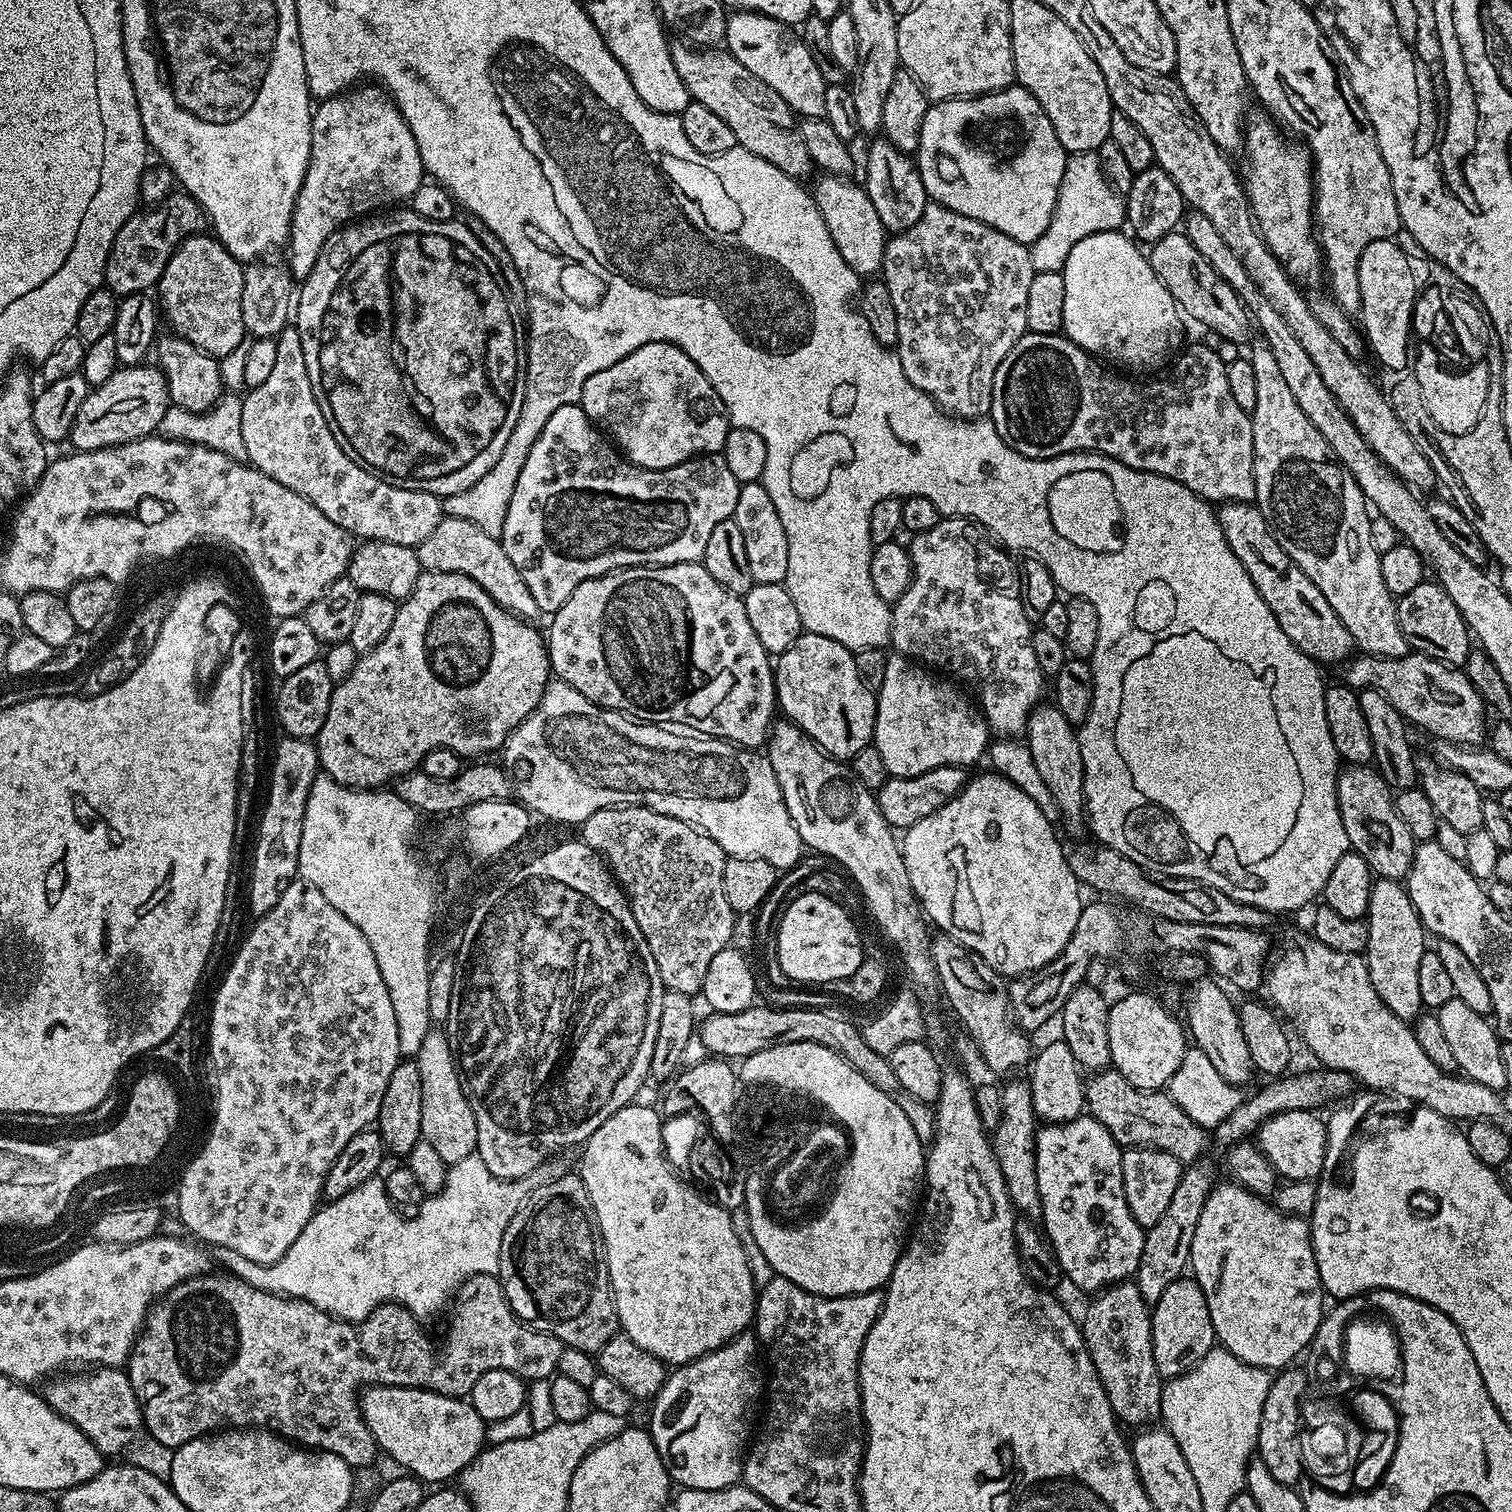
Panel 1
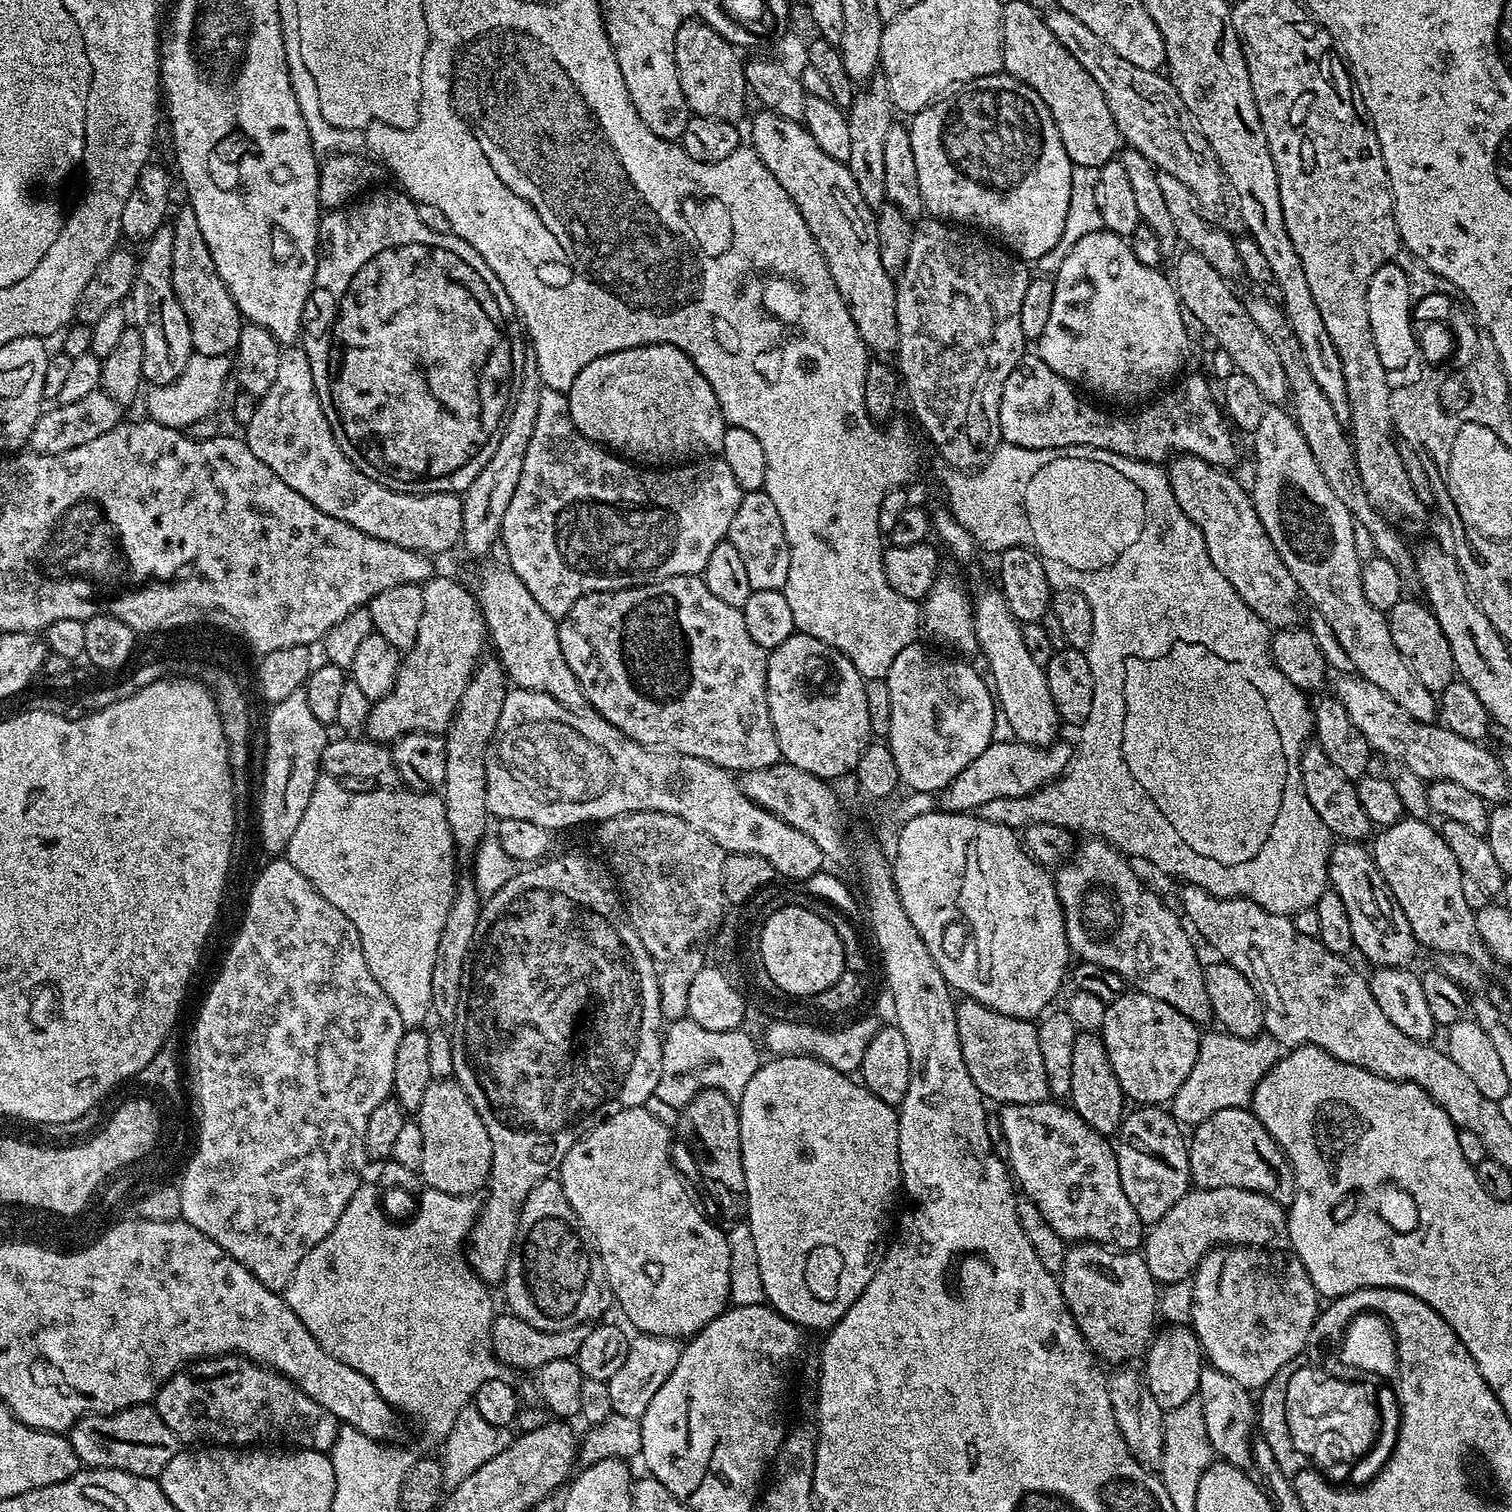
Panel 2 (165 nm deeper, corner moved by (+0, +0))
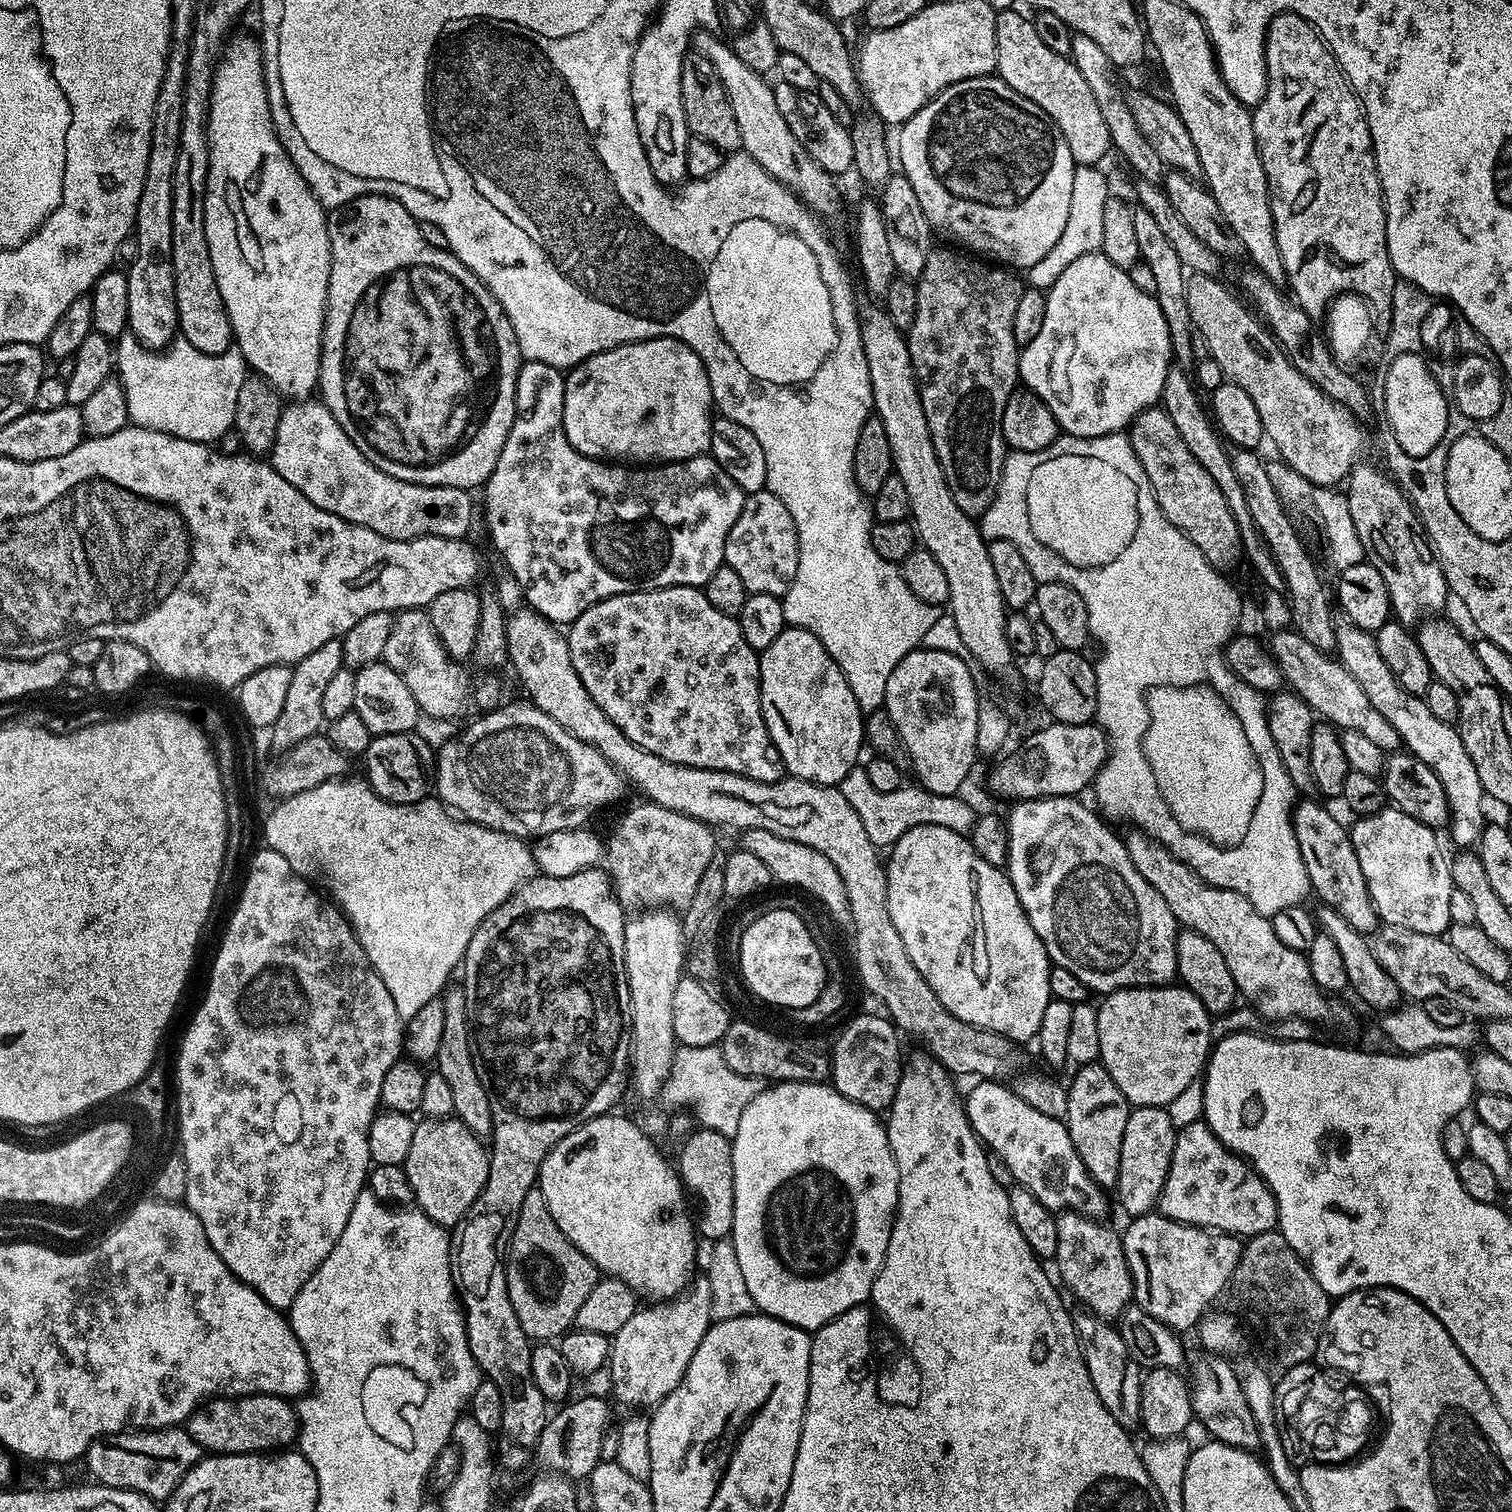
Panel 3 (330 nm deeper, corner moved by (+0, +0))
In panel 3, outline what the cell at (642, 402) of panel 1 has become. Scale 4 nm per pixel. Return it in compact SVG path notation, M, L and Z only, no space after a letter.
M659 336L653 340L639 340L633 344L623 344L605 352L591 356L589 360L582 361L567 373L564 382L564 429L566 438L583 456L599 458L605 462L627 462L632 466L659 466L661 464L676 464L680 460L689 460L695 456L711 453L710 434L714 419L714 405L708 375L703 362L681 340Z

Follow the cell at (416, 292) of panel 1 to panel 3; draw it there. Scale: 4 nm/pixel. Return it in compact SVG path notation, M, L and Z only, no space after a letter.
M359 196L340 208L327 213L328 241L330 242L330 282L328 305L324 311L324 333L320 347L320 383L318 396L334 414L338 426L350 434L350 442L386 474L402 482L454 486L465 490L479 489L494 470L502 454L502 446L516 417L516 379L522 363L520 347L510 326L510 318L502 310L498 298L447 248L435 248L422 238L416 217L402 206L400 200L389 196Z

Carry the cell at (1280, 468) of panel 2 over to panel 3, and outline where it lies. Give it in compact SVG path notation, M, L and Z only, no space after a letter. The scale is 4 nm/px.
M1347 622L1336 625L1335 655L1350 674L1354 674L1354 682L1362 686L1366 698L1370 698L1370 706L1394 726L1400 735L1400 743L1411 752L1434 774L1438 774L1438 782L1442 782L1442 790L1446 790L1448 803L1448 824L1452 828L1452 840L1460 850L1468 850L1479 841L1480 832L1484 829L1484 800L1486 793L1482 782L1478 782L1478 770L1474 770L1474 762L1470 762L1470 754L1466 754L1466 746L1462 746L1459 731L1452 724L1439 721L1430 712L1424 698L1404 691L1404 687L1394 678L1390 666L1382 662L1382 654L1378 654L1378 646L1373 633L1362 630Z

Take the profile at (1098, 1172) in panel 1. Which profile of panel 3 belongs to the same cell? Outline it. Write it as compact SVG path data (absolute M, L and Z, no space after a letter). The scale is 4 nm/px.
M980 1080L972 1089L969 1090L968 1096L964 1100L964 1109L968 1115L968 1121L972 1129L980 1137L985 1149L988 1152L998 1154L1010 1168L1015 1183L1021 1188L1030 1190L1042 1206L1046 1206L1053 1214L1061 1212L1081 1212L1091 1220L1103 1221L1104 1215L1108 1212L1108 1200L1105 1189L1099 1188L1090 1178L1086 1166L1082 1164L1082 1158L1078 1158L1078 1150L1068 1133L1068 1125L1065 1121L1046 1118L1042 1110L1034 1110L1007 1083L997 1082L994 1080Z

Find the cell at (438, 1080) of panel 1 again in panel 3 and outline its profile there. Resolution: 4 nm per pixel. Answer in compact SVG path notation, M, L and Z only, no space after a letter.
M445 1118L443 1120L421 1119L414 1130L414 1142L410 1142L410 1154L404 1159L406 1178L410 1178L410 1186L414 1186L415 1207L425 1212L435 1224L452 1230L463 1221L464 1215L474 1206L478 1194L486 1186L490 1152L485 1141L475 1136L461 1120Z

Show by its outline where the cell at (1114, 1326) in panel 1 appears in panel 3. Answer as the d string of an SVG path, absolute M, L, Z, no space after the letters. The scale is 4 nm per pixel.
M1061 1212L1056 1216L1058 1250L1054 1265L1060 1271L1059 1283L1072 1291L1074 1299L1098 1318L1116 1322L1134 1300L1132 1275L1126 1262L1124 1242L1119 1231L1107 1228L1107 1223L1091 1220L1081 1212Z

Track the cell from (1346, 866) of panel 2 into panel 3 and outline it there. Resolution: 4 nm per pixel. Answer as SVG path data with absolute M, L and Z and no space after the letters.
M1304 798L1292 810L1294 838L1298 838L1298 850L1302 850L1302 862L1306 862L1306 874L1312 883L1311 891L1320 895L1321 905L1333 908L1354 930L1371 934L1378 927L1374 902L1366 890L1366 878L1362 878L1362 866L1358 866L1358 854L1354 854L1352 837L1322 805L1319 799Z

